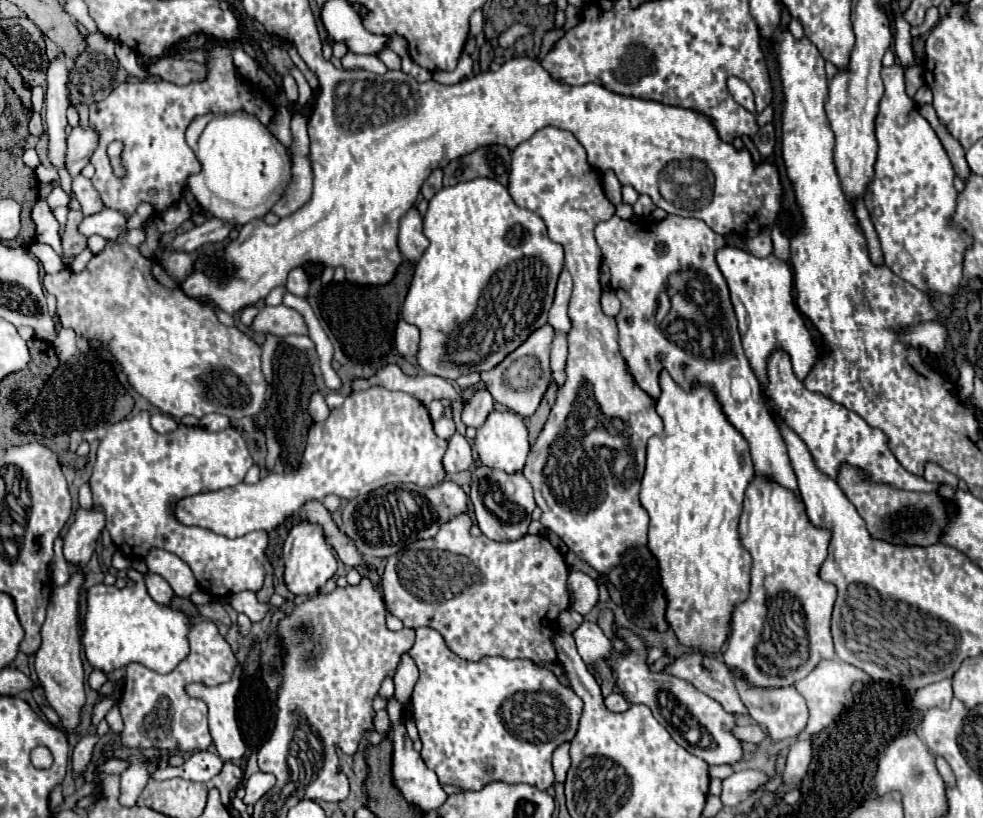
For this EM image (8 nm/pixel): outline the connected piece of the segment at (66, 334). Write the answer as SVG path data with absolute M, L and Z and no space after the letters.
M60 329L54 341L54 349L60 361L68 361L76 353L76 333L72 329Z

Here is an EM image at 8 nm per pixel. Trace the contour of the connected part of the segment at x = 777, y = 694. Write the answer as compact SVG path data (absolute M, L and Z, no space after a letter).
M730 669L732 673L732 679L736 683L736 689L740 693L740 699L744 701L744 705L748 707L748 713L750 717L762 725L768 733L768 739L772 743L778 743L782 739L788 739L788 737L796 737L804 727L806 727L806 721L808 721L808 707L806 707L806 701L804 697L796 691L794 685L788 685L788 687L752 687L746 679L744 679L744 673L738 671L738 669Z

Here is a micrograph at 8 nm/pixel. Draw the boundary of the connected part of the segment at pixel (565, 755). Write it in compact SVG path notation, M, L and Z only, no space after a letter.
M570 742L560 745L560 749L556 749L554 753L554 775L556 775L556 783L564 783L566 781L566 773L570 769Z

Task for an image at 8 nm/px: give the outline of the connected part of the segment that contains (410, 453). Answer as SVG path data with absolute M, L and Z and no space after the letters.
M384 387L350 391L340 409L332 409L330 417L324 423L314 423L314 427L308 433L308 441L306 441L306 449L304 449L300 467L292 475L270 473L254 485L240 483L240 485L234 485L228 489L208 491L208 493L198 493L194 497L186 497L184 501L178 503L176 517L184 525L206 527L224 537L242 537L242 535L246 535L250 531L258 531L258 529L268 531L268 529L282 525L288 517L298 515L308 501L322 501L326 495L336 495L340 499L350 501L360 493L370 493L388 483L408 483L410 481L420 487L438 485L446 477L446 471L442 467L442 457L446 453L446 447L448 447L448 443L434 433L432 419L428 415L426 407L420 401L416 401L414 397L408 397L406 393L388 391Z

